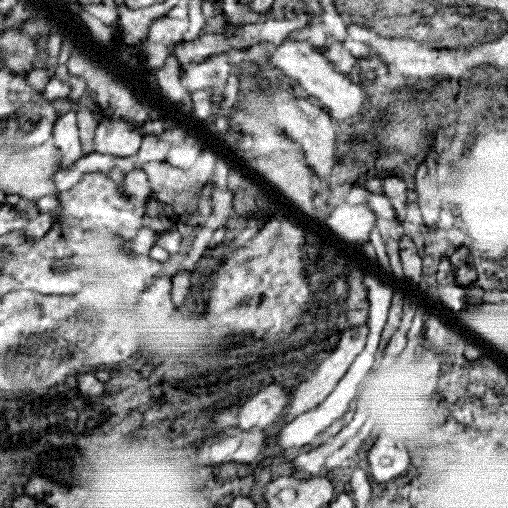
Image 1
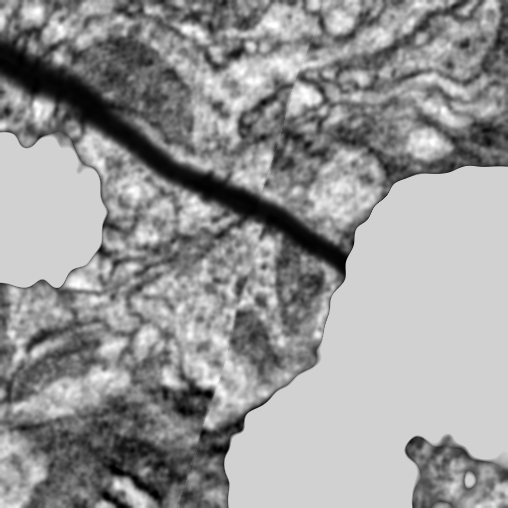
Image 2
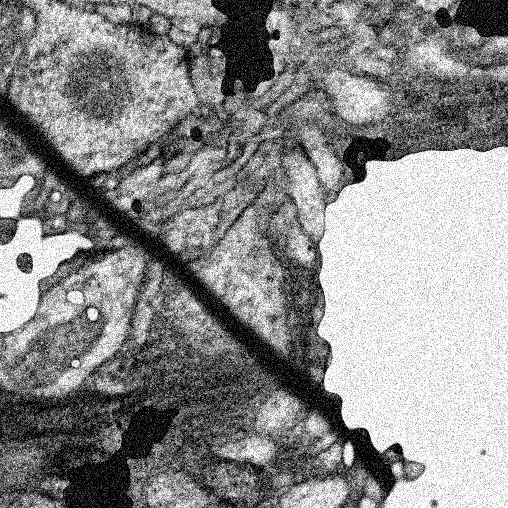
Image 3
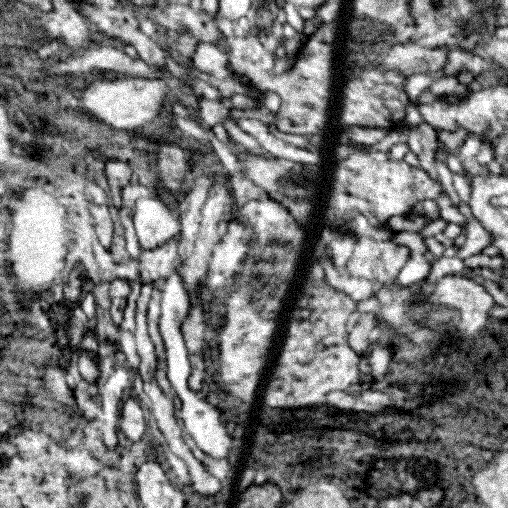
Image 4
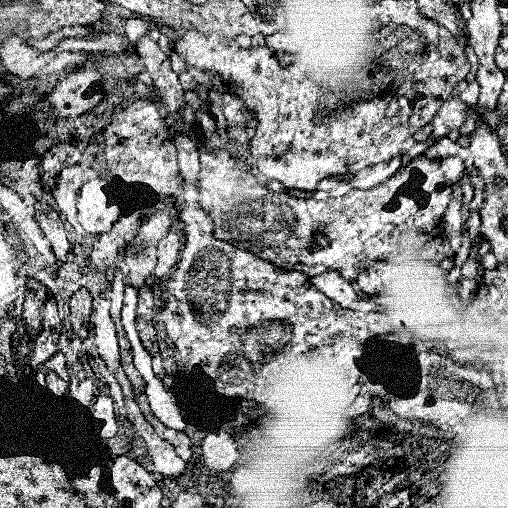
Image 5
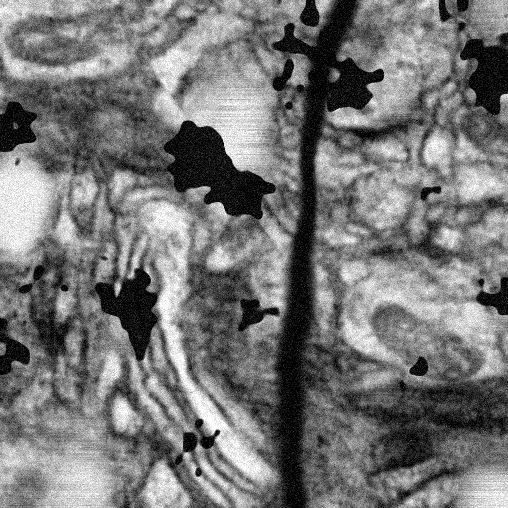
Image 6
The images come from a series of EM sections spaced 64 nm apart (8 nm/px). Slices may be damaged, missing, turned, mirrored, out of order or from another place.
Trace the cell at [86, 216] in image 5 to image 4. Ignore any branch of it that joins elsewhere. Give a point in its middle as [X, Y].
[153, 223]

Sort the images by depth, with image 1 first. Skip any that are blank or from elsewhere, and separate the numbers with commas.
1, 6, 3, 4, 5, 2

